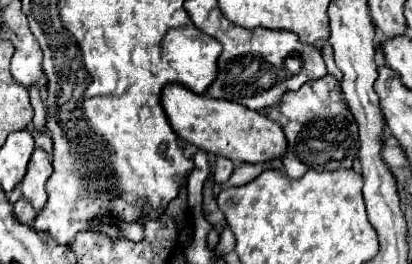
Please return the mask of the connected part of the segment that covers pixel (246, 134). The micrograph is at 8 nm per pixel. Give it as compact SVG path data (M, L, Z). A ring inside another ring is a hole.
M170 84L162 92L162 106L174 132L188 144L200 146L204 152L214 152L238 162L266 162L268 158L282 158L286 152L286 136L272 118L262 112L252 112L242 104L198 96L184 86Z

